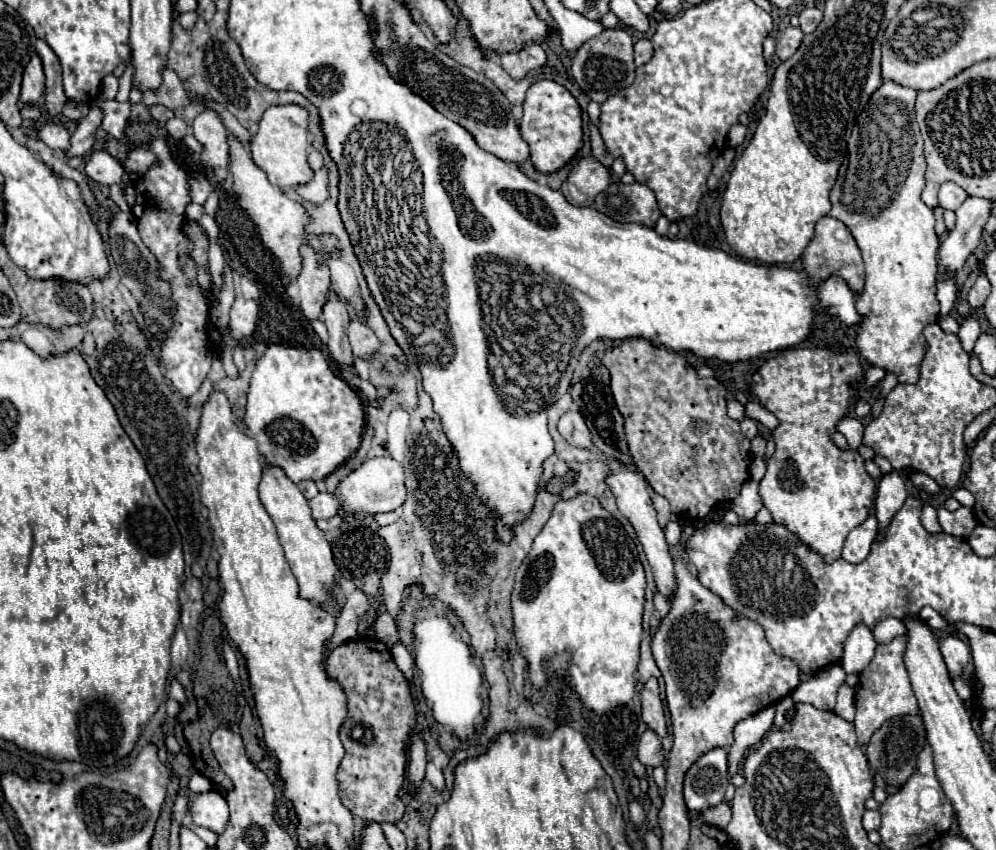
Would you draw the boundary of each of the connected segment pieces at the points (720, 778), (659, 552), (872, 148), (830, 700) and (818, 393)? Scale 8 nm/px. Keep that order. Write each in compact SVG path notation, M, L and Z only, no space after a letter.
M715 747L701 755L685 773L685 803L689 811L705 811L719 805L729 785L727 751Z
M619 465L617 471L611 473L609 477L609 487L617 499L617 505L619 505L619 511L629 519L629 523L633 525L641 545L643 545L643 551L647 555L647 561L651 565L651 573L653 573L653 579L655 579L655 585L657 585L657 591L667 597L667 599L673 599L675 595L675 589L677 589L677 581L675 581L675 571L673 571L673 563L675 559L671 557L671 551L669 551L669 545L665 541L665 535L663 535L663 529L659 527L657 523L657 511L653 509L653 503L651 503L651 497L649 497L649 491L647 491L647 481L643 479L641 473L625 467L625 465Z
M885 81L863 107L853 135L849 139L849 167L841 195L833 195L831 217L843 221L855 237L863 261L865 261L865 287L857 295L857 311L865 317L859 325L857 349L865 361L897 373L901 383L915 383L921 359L927 351L923 329L937 321L939 301L935 297L935 275L937 275L937 251L939 237L935 233L933 211L921 201L925 187L925 155L923 139L915 119L915 97L917 91L911 87Z
M835 663L835 665L829 665L829 667L821 669L817 675L809 677L807 681L799 683L791 691L789 697L795 703L809 703L817 709L831 711L835 707L837 689L843 681L845 681L845 671L839 663Z
M815 347L815 349L785 349L785 351L781 351L777 357L765 361L765 363L761 365L761 369L751 377L751 389L753 389L753 393L757 395L759 403L779 419L779 427L771 431L773 441L775 441L775 453L773 453L773 457L767 461L767 473L765 473L765 477L761 479L761 489L759 489L759 495L763 497L763 505L771 511L775 523L785 525L793 535L797 535L797 537L801 539L801 543L805 543L805 545L813 547L813 551L821 553L821 555L825 557L827 563L831 563L833 559L839 559L839 557L841 557L841 547L843 547L843 543L845 543L849 531L851 531L853 527L861 525L861 523L867 519L867 515L869 515L869 511L871 511L871 507L873 507L873 501L875 501L875 481L873 481L871 475L865 471L863 457L861 457L855 449L839 449L839 447L833 443L833 433L837 431L837 423L839 423L841 419L849 417L851 405L853 405L851 401L853 401L853 397L857 395L857 385L859 385L859 383L863 383L863 365L861 365L859 353L857 353L855 349L847 349L845 353L837 353L837 351L831 351L831 349L819 349L819 347Z

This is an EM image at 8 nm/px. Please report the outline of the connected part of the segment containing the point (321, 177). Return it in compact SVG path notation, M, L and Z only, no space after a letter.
M321 167L315 177L313 177L313 183L307 183L305 187L297 187L297 193L305 199L305 201L313 201L313 203L323 203L327 197L329 197L329 191L327 191L327 185L329 185L329 171L327 167Z

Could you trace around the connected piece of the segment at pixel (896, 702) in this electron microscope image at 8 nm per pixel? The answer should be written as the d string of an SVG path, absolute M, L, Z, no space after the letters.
M895 637L889 645L877 645L875 657L869 663L869 667L859 673L859 687L855 689L855 729L857 729L857 739L861 745L867 745L871 735L881 727L885 719L891 719L893 715L915 715L917 709L917 699L913 695L913 689L909 685L909 675L905 669L903 653L905 653L907 639L905 637Z

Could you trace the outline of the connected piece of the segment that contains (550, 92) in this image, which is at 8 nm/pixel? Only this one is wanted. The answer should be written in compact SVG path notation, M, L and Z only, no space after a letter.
M539 81L529 87L523 103L521 137L529 143L531 163L539 173L555 173L567 165L583 147L583 119L575 97L555 81Z

